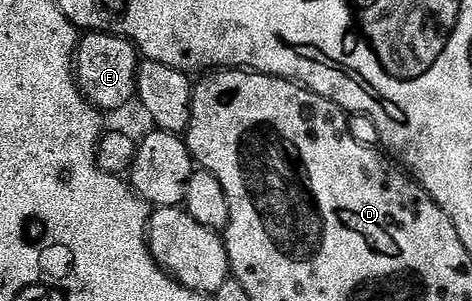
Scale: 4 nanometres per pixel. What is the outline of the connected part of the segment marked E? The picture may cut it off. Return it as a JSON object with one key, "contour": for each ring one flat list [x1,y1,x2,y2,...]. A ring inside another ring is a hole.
{"contour":[[90,32,82,35,77,45,75,57,77,86,94,108,105,114,117,112,129,99,132,101,136,97,138,63,139,53,137,47,130,40,126,40,124,36,112,36,110,32]]}

